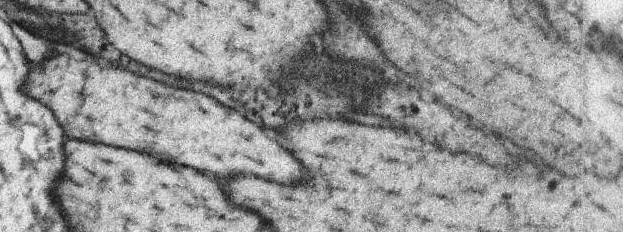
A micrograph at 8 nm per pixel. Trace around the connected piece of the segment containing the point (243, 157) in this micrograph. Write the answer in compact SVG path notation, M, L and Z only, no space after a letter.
M62 52L40 62L40 66L28 62L28 78L22 84L22 92L48 106L68 138L80 138L88 142L102 142L110 146L146 152L164 162L184 164L198 172L212 172L218 178L234 174L254 174L280 184L306 178L302 174L302 166L274 138L264 136L264 132L256 124L248 122L240 114L208 98L206 94L168 86L148 76L132 74L118 66L100 66L92 58L74 60Z

